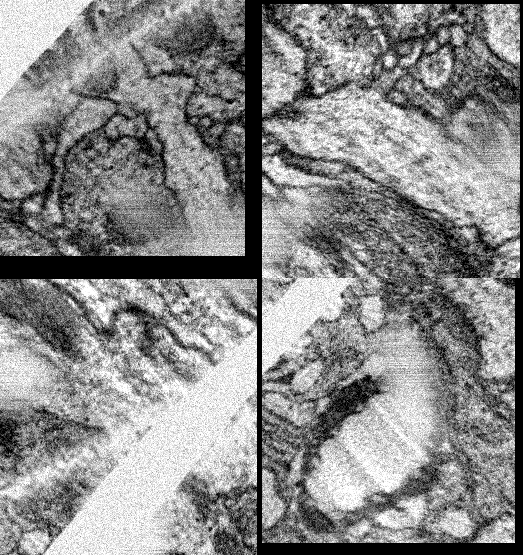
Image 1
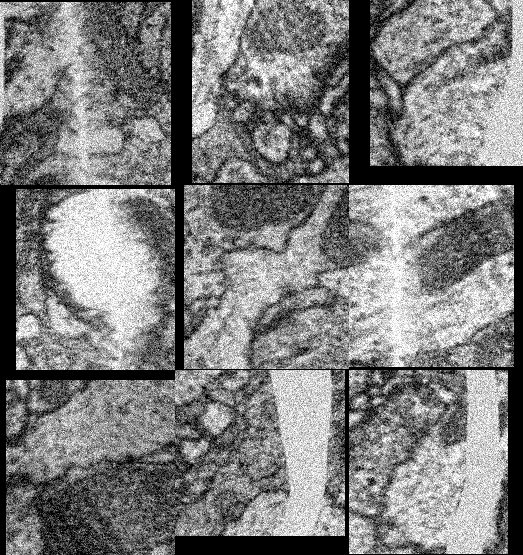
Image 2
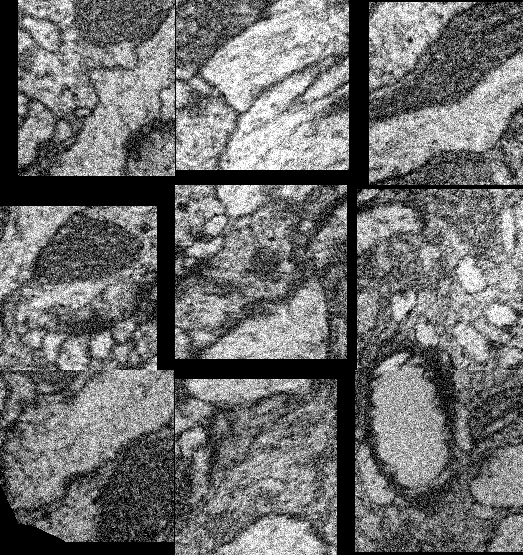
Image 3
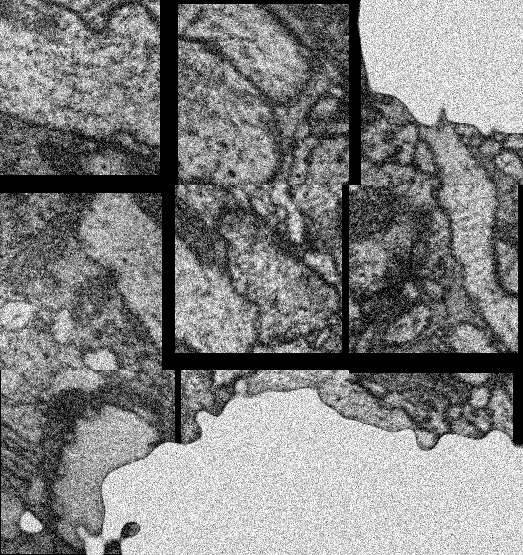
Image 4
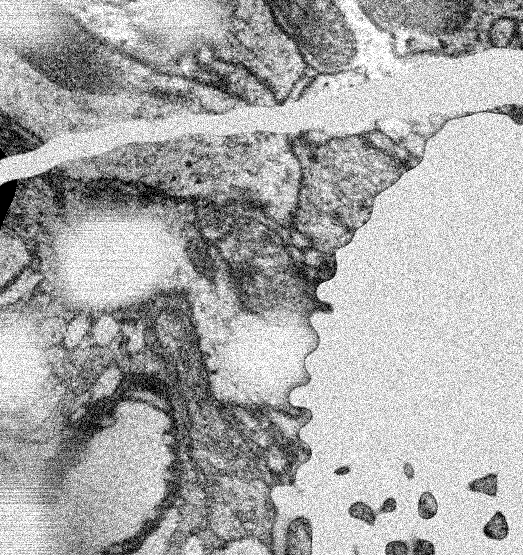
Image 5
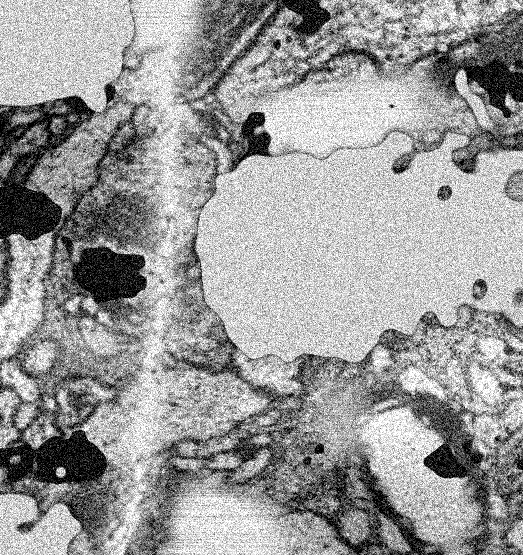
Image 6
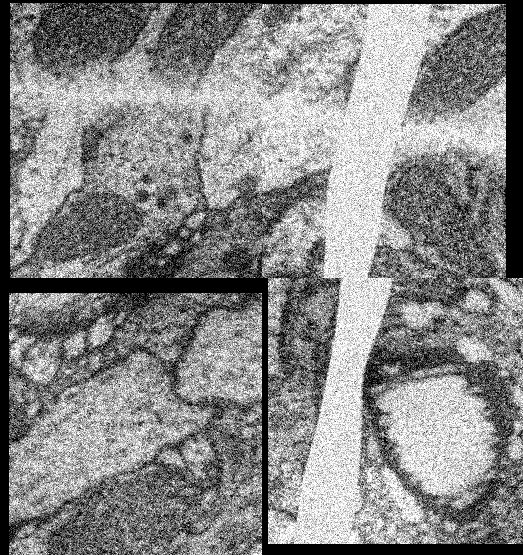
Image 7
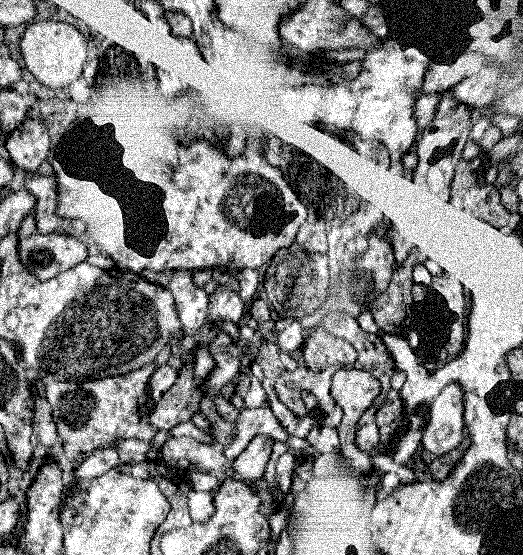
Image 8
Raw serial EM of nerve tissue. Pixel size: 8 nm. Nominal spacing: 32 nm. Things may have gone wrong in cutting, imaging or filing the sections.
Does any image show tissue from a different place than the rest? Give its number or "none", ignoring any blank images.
8

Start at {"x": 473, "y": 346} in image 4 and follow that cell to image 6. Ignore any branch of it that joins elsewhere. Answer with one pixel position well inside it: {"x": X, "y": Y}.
{"x": 39, "y": 359}

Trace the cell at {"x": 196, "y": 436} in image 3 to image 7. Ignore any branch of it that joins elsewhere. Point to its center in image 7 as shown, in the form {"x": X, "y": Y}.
{"x": 198, "y": 450}

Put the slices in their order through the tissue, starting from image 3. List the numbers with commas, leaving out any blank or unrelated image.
3, 7, 5, 2, 1, 6, 4

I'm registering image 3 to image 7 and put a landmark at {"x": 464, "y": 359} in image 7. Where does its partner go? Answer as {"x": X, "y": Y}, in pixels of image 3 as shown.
{"x": 420, "y": 350}

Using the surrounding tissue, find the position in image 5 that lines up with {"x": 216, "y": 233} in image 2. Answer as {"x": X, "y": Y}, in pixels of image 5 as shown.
{"x": 461, "y": 35}

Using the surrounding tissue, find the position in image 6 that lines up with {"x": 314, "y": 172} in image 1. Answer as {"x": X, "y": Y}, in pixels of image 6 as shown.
{"x": 205, "y": 453}

